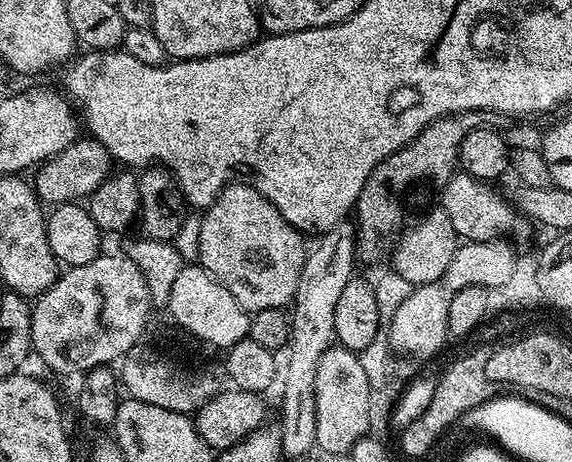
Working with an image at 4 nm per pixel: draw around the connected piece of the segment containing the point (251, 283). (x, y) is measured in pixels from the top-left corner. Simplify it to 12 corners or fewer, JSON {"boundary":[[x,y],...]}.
{"boundary":[[230,181],[197,262],[253,313],[293,304],[303,232]]}

